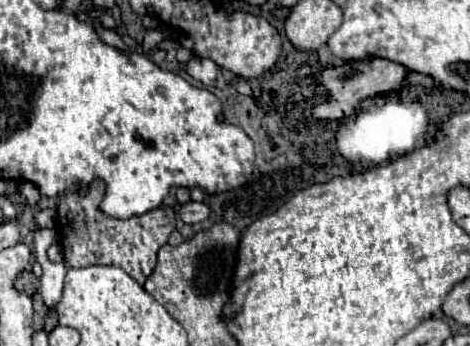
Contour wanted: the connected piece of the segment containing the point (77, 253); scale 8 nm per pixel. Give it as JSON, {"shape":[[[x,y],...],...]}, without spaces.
{"shape":[[[95,180],[89,186],[85,196],[73,192],[63,196],[57,206],[57,232],[61,236],[61,244],[65,248],[67,268],[85,268],[91,264],[107,264],[119,266],[139,284],[147,280],[157,262],[157,250],[167,242],[169,234],[175,230],[175,212],[173,208],[157,208],[155,212],[147,212],[143,216],[133,216],[127,220],[109,218],[99,210],[99,202],[105,194],[103,182]]]}

